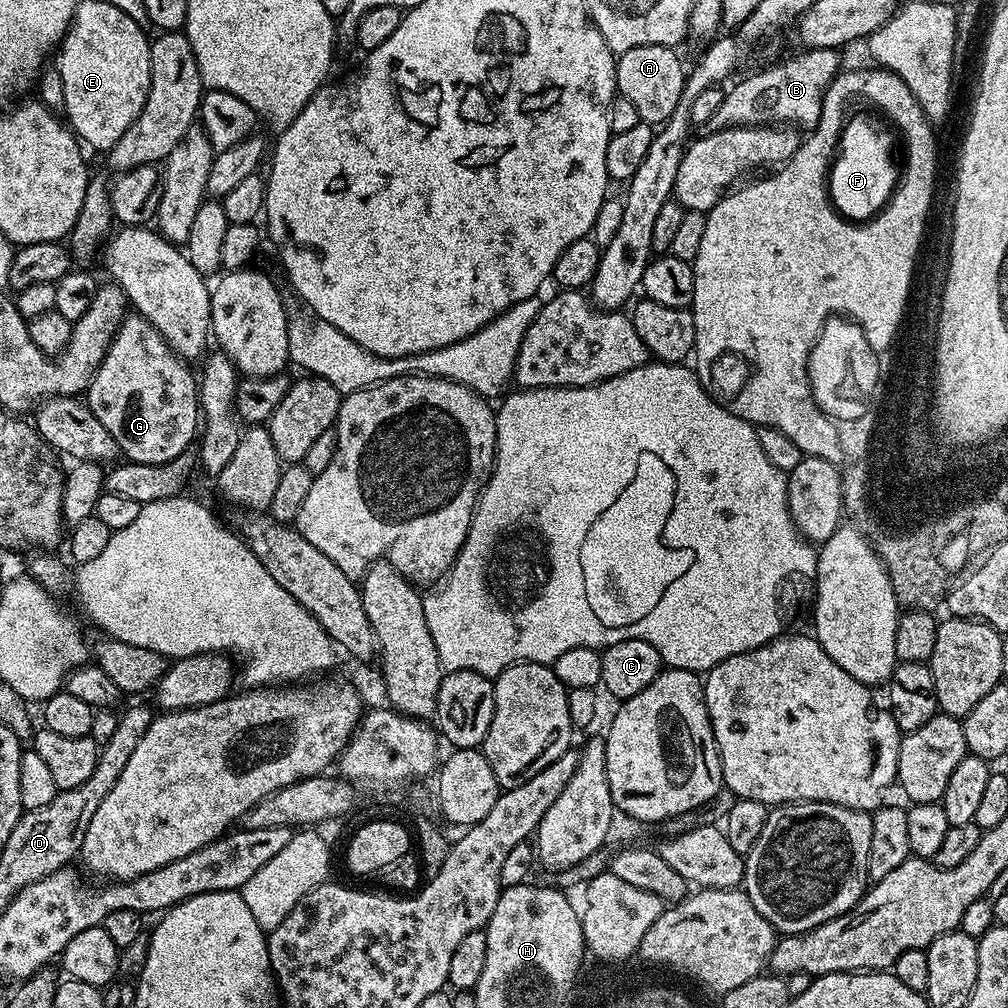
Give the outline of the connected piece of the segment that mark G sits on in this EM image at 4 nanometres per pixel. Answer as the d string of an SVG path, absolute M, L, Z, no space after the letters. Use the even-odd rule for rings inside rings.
M139 314L125 315L112 336L110 346L100 367L92 376L86 389L86 403L94 418L110 430L121 453L134 464L165 464L189 451L188 444L197 439L198 421L202 413L198 403L198 380L189 365L175 356L170 346L154 330L152 323Z

